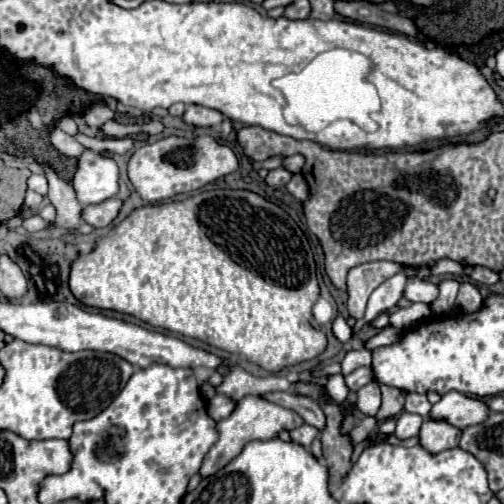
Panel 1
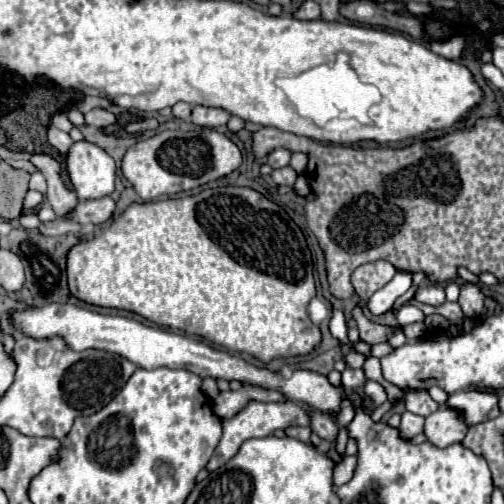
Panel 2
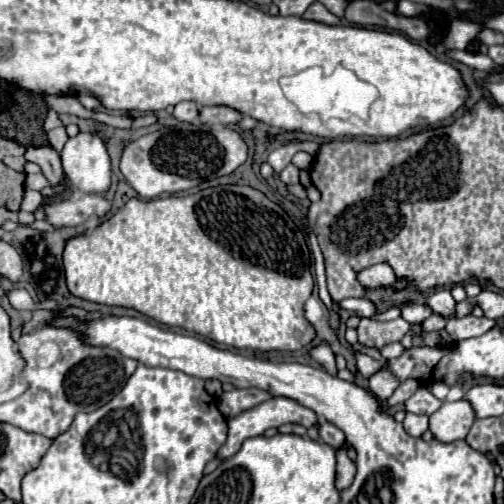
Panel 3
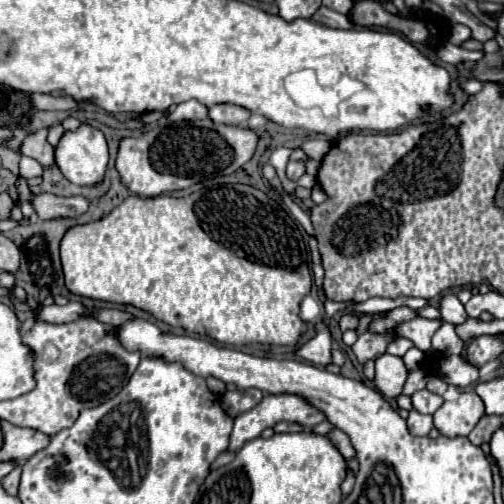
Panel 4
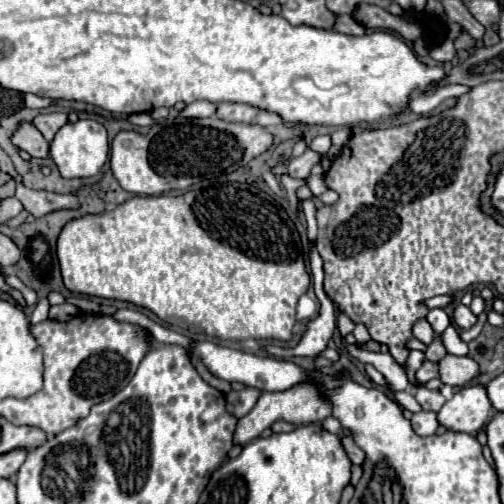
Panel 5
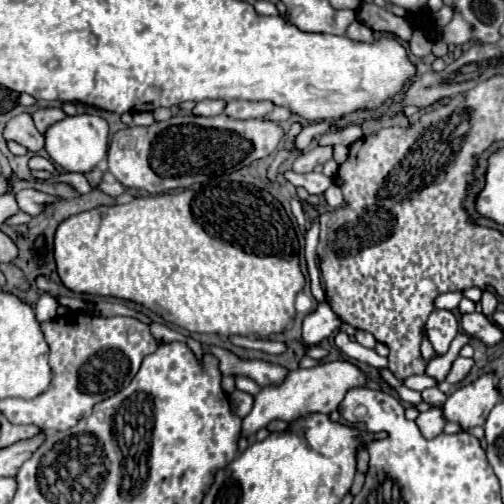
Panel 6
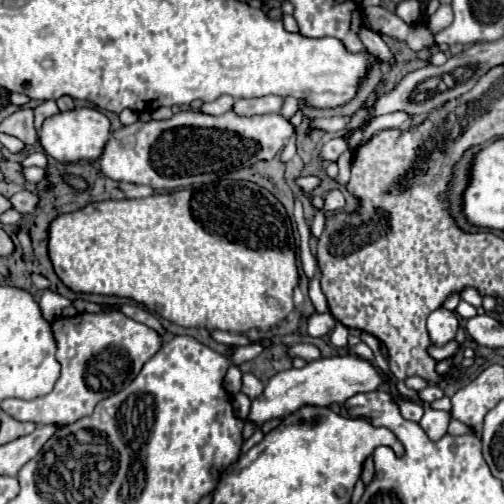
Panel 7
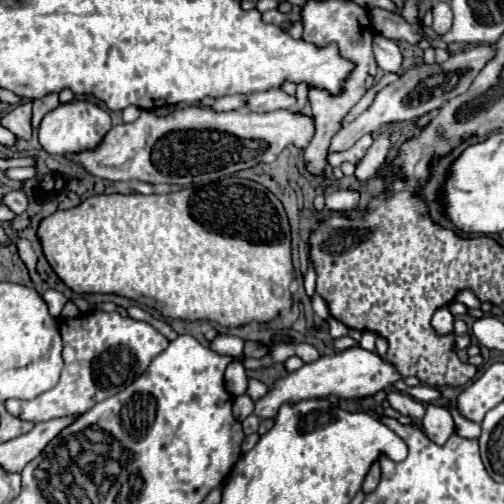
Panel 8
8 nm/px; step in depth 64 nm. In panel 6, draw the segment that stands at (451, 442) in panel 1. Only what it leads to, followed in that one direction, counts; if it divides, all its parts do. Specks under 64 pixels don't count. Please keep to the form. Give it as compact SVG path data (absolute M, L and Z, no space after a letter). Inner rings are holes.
M484 374L472 384L462 386L450 394L442 406L444 420L460 424L462 430L484 426L488 412L498 404L496 388L492 388L492 384L496 384L494 376Z

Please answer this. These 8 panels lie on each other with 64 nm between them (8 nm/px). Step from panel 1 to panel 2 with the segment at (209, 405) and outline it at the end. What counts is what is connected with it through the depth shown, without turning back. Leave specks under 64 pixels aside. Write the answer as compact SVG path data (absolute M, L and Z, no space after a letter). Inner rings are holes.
M246 386L238 392L220 392L216 396L216 400L212 402L212 412L218 418L228 418L234 416L236 412L240 412L240 408L244 408L244 404L248 404L248 400L260 400L260 402L286 402L286 396L278 390L266 390L266 388L258 388L258 386Z

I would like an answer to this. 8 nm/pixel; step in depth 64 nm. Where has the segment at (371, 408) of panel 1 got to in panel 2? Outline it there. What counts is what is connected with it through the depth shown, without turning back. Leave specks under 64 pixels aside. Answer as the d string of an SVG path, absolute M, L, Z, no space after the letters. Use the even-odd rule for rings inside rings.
M368 380L366 386L364 386L364 398L370 400L372 406L380 406L380 404L386 402L386 392L384 392L384 388L378 382Z

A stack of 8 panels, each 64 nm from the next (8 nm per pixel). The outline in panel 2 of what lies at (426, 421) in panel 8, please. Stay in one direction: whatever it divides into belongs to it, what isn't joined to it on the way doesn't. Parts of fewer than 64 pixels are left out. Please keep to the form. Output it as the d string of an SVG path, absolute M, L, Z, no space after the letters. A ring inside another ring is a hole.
M412 412L402 414L402 422L398 426L398 432L400 432L402 438L412 438L416 434L422 434L422 428L424 428L424 418L422 416L412 414Z

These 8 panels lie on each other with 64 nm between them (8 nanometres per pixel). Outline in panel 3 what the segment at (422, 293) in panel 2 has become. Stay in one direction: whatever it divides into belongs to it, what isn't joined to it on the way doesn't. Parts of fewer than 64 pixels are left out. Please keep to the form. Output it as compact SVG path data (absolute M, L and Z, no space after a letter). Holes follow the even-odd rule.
M438 288L430 294L426 294L426 304L444 318L454 318L454 298L448 288Z

